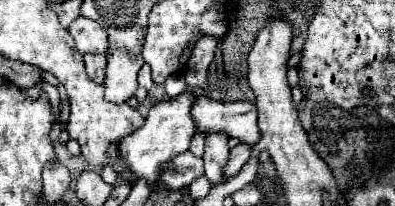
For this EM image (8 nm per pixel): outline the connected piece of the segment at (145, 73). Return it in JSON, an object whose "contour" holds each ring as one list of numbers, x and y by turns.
{"contour":[[144,64,144,66,140,68,140,72,138,72,138,84,140,84,142,88,146,88,146,90,150,90,150,88,154,86,154,80,152,80,152,68,150,68,148,64]]}

